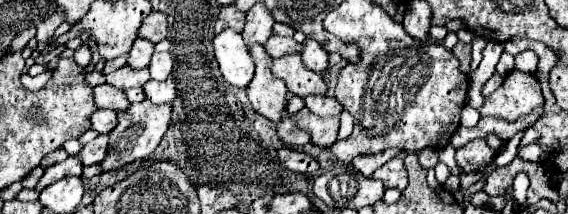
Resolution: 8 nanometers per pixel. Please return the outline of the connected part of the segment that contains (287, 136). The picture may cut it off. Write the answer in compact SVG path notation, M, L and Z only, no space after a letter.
M284 116L280 120L278 136L292 148L300 148L300 146L306 146L310 142L310 134L306 130L302 130L300 126L296 126L288 116Z

